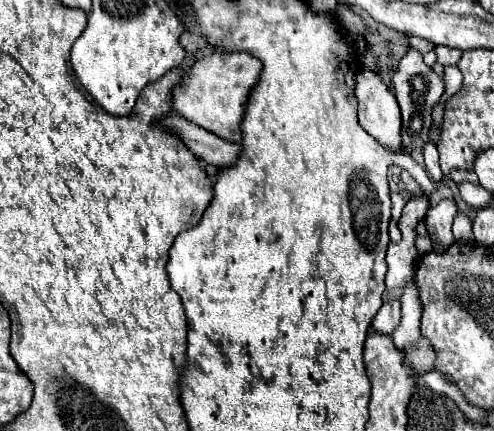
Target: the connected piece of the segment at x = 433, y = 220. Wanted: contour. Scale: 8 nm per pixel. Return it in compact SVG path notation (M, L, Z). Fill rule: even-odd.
M442 200L438 206L432 206L426 214L426 228L430 240L434 244L434 252L444 252L448 246L454 244L452 236L452 220L456 216L456 202Z

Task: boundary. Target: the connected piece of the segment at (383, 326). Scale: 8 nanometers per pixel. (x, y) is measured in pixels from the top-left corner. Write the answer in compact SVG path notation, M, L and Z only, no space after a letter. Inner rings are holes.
M388 300L382 304L378 314L372 320L372 328L382 334L392 334L400 322L400 300Z

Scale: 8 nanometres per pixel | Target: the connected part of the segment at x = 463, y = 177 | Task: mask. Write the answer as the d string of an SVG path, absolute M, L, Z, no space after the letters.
M454 170L454 172L450 172L450 178L452 178L456 184L460 184L460 182L478 184L478 178L476 178L476 174L474 174L472 170Z

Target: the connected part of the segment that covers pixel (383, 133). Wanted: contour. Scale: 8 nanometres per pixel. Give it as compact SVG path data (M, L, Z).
M362 66L356 76L356 98L360 126L386 148L402 152L400 108L392 90L382 82L382 78Z

